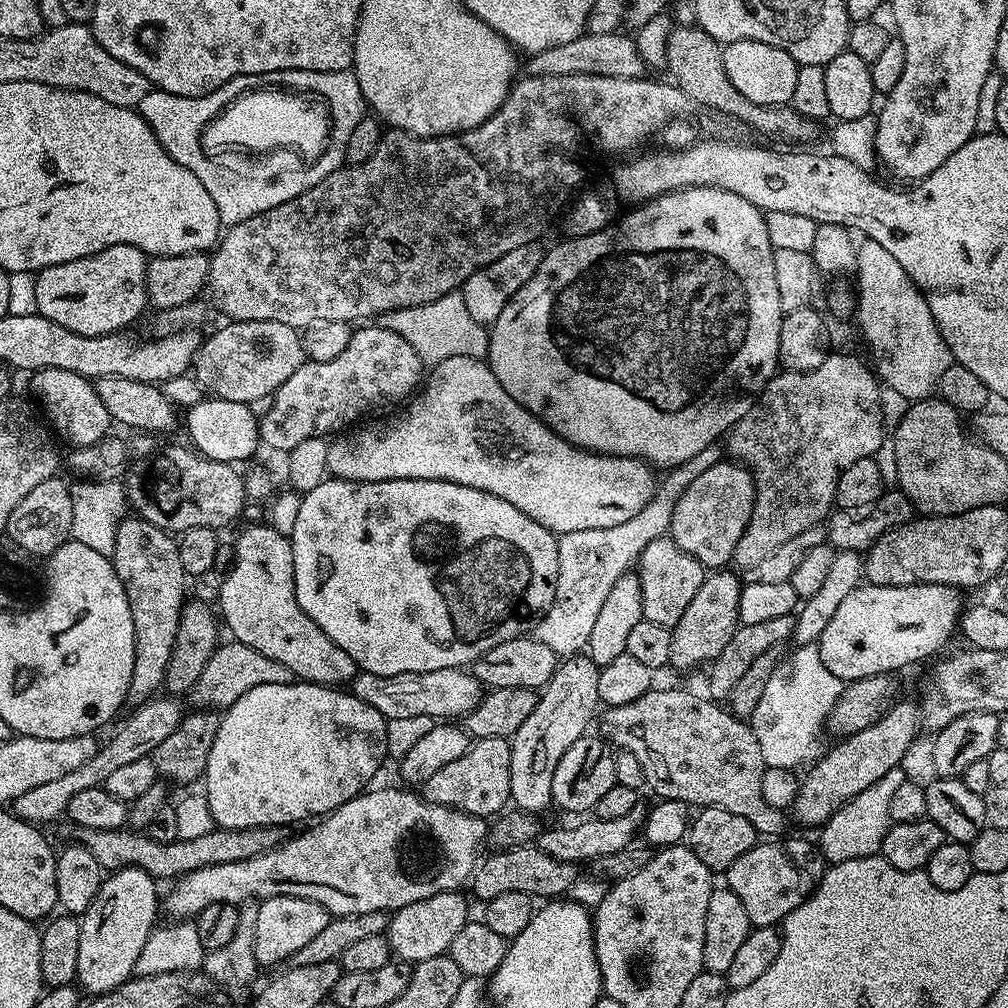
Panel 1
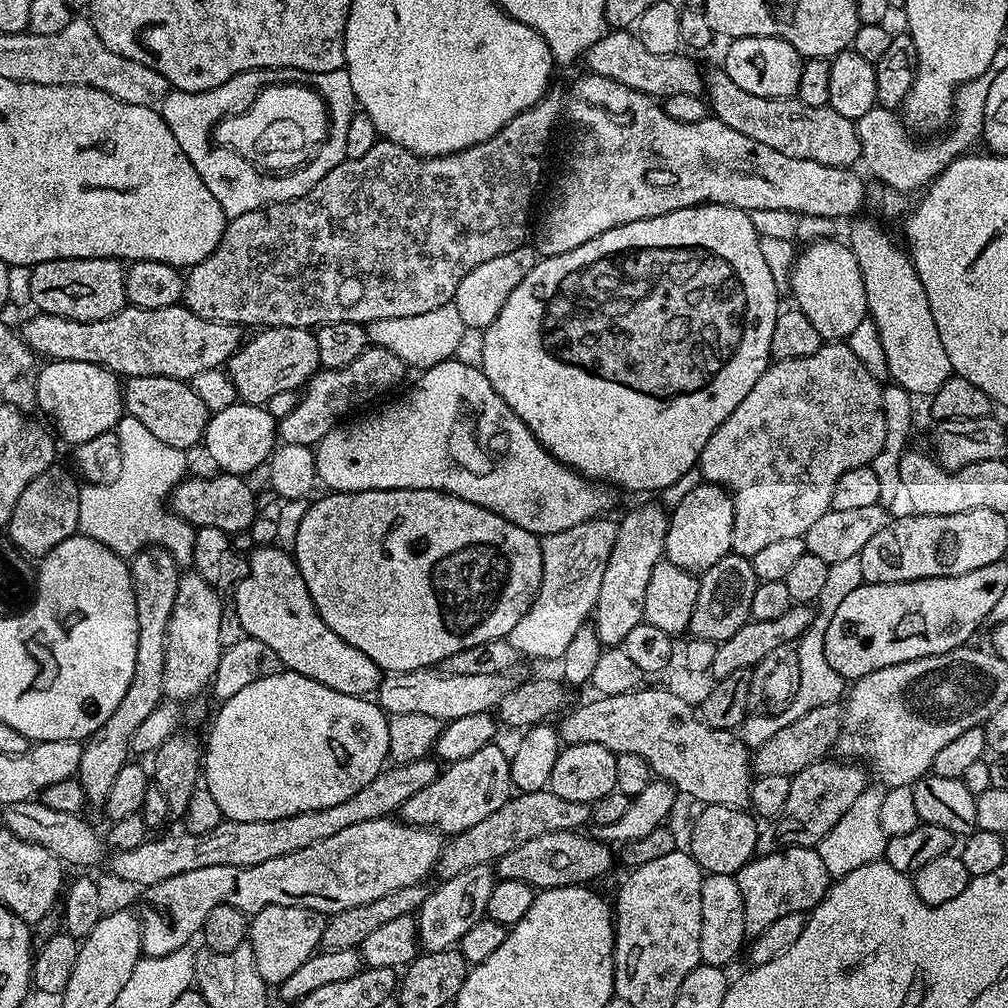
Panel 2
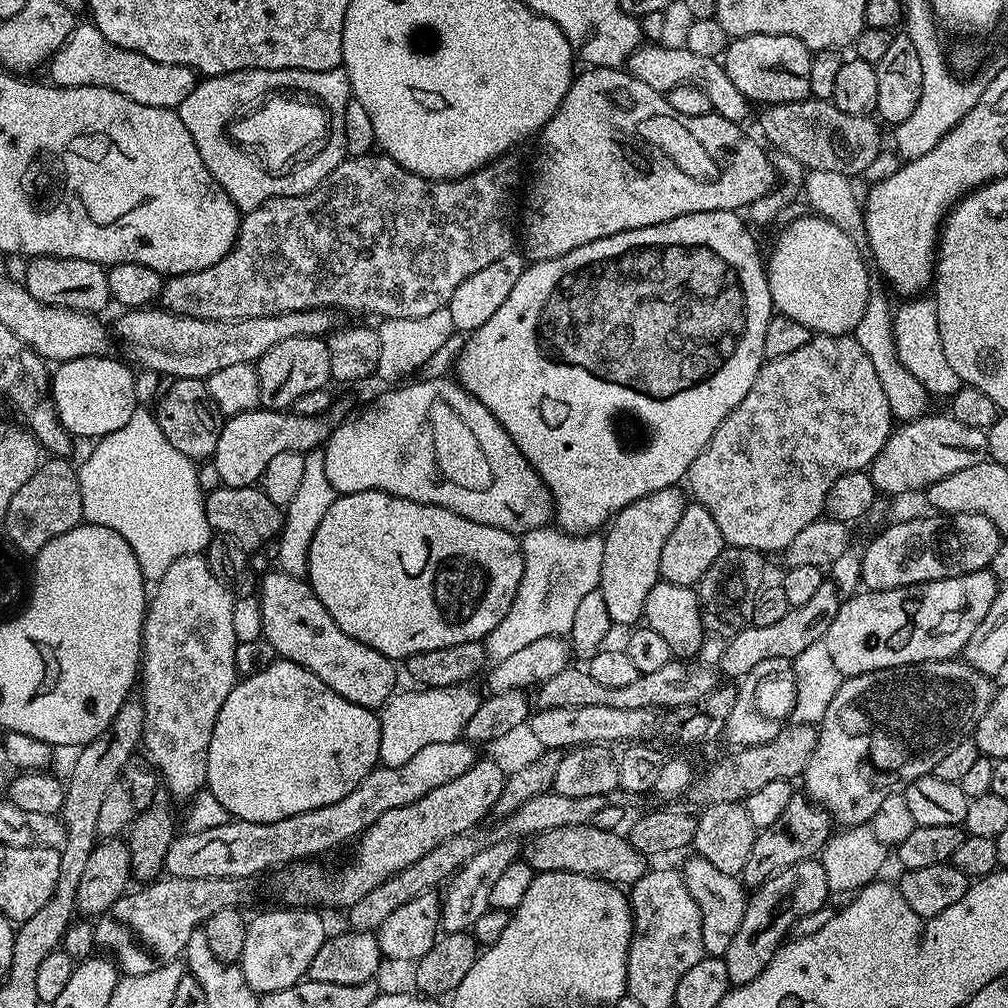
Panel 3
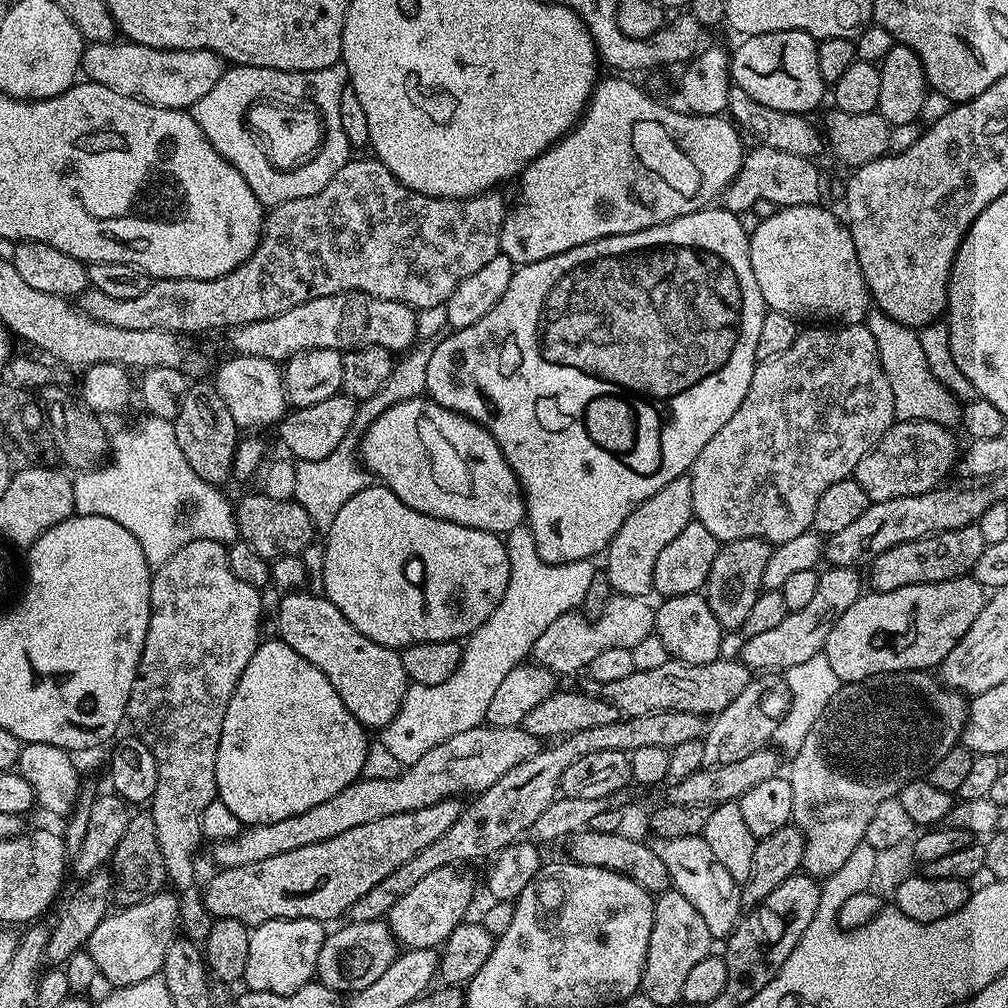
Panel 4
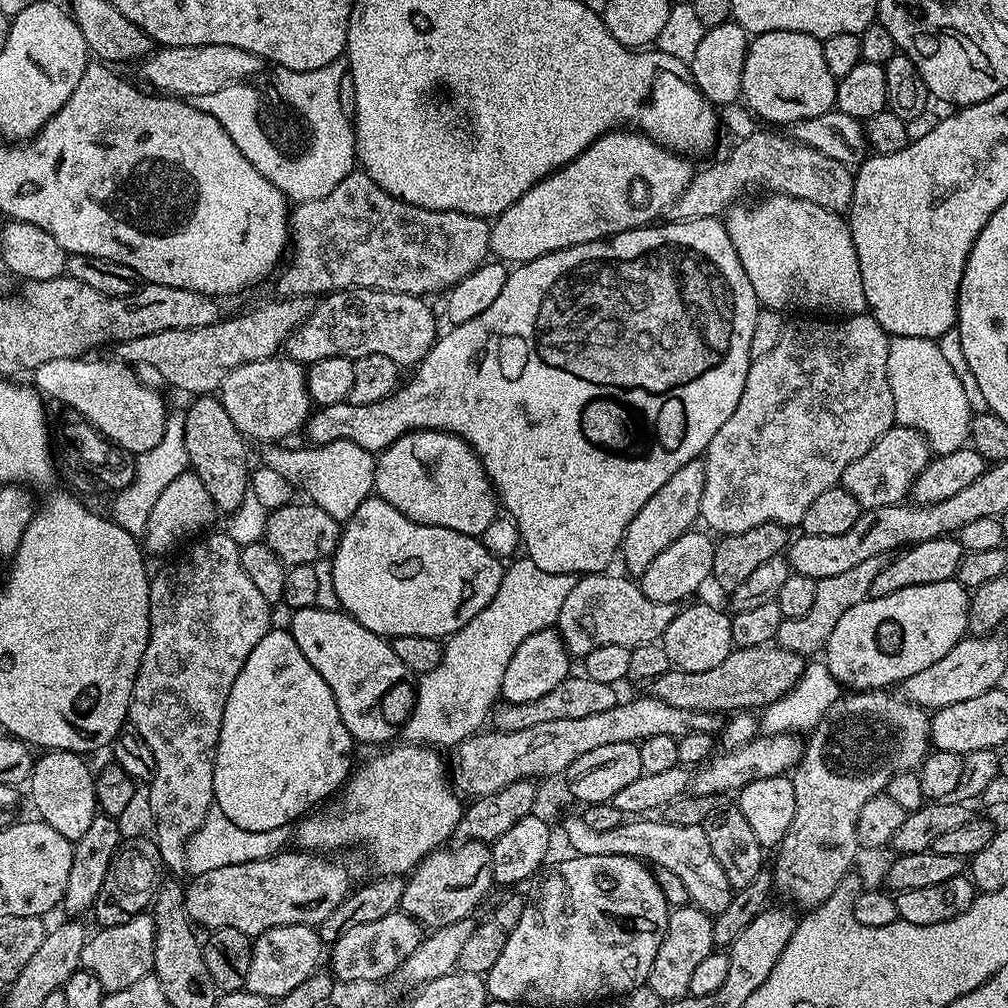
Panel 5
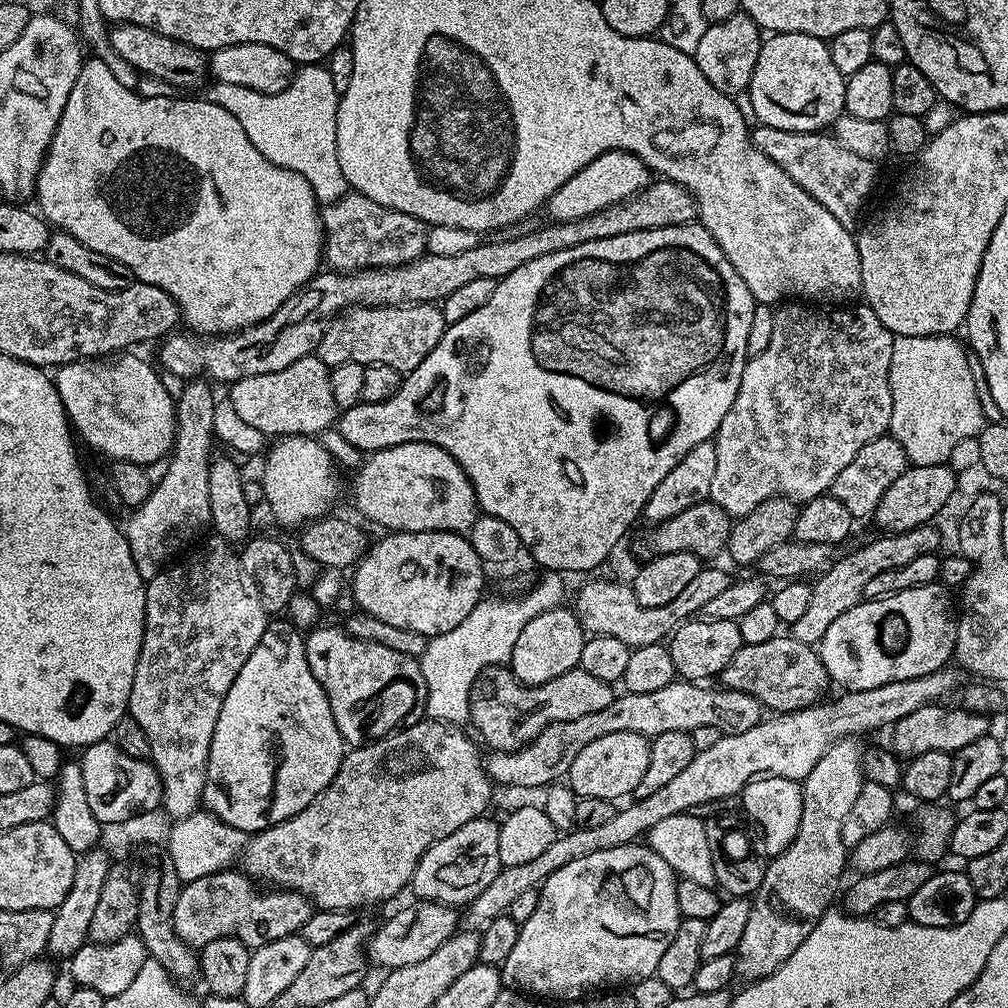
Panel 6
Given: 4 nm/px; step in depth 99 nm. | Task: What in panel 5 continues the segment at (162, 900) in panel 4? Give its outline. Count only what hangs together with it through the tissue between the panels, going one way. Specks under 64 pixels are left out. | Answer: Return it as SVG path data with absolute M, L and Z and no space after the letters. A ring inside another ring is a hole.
M148 914L130 918L130 922L122 922L122 926L110 926L93 931L82 950L81 969L94 974L94 978L98 978L104 987L105 993L126 990L126 986L134 986L138 978L152 972L155 937L154 922Z

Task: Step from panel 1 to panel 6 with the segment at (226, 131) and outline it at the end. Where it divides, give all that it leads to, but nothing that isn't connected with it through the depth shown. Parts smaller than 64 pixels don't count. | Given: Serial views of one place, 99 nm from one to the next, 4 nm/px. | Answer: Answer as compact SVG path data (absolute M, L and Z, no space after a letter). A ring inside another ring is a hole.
M304 66L293 75L290 86L278 94L258 94L254 90L246 90L246 86L230 86L219 82L211 85L213 88L206 92L207 99L212 100L222 110L230 110L238 122L242 122L242 130L246 130L246 138L258 146L258 150L270 162L279 168L294 170L294 174L302 174L306 182L314 190L317 201L327 206L338 202L345 192L349 191L346 178L342 174L342 166L338 166L338 106L340 92L334 90L334 81L330 79L330 72L324 66Z

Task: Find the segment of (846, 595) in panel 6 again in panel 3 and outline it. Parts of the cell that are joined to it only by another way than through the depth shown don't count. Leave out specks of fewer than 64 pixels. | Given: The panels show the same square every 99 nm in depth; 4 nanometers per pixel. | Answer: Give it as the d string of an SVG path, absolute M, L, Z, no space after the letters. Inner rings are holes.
M825 578L820 589L804 605L789 608L788 613L779 622L773 622L770 626L757 626L751 623L741 632L735 632L733 636L727 637L722 658L718 662L719 671L721 673L724 671L728 676L743 678L763 659L795 660L798 654L802 654L802 650L806 650L806 646L823 640L830 630L830 622L834 622L834 614L838 614L841 603L842 593L831 579Z

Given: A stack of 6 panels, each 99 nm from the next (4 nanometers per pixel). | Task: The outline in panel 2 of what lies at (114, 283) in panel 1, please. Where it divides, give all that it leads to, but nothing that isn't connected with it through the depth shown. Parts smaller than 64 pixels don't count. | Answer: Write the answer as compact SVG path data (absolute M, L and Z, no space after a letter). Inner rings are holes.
M110 258L51 260L33 264L30 274L31 307L45 316L71 320L101 320L118 314L126 307L125 265Z

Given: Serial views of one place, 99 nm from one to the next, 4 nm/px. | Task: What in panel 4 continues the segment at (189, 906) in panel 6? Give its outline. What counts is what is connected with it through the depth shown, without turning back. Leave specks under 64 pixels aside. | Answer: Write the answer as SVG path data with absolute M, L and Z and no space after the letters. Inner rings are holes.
M459 799L440 800L434 806L426 806L413 812L399 812L386 818L378 818L374 822L366 822L363 826L354 826L354 830L342 830L342 834L330 838L326 842L314 842L310 846L298 846L298 850L286 850L286 854L274 854L270 858L262 858L262 862L250 862L250 866L234 866L213 871L208 885L203 885L202 895L206 910L213 918L225 920L234 918L238 922L255 926L262 922L270 922L278 918L310 918L321 922L336 920L340 915L351 913L354 902L382 882L402 862L410 862L430 842L442 838L450 826L458 818L462 807Z

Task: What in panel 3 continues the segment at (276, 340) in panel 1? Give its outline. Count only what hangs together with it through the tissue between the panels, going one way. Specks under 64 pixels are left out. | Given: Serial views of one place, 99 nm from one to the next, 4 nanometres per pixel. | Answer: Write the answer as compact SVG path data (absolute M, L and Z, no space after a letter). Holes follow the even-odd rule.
M303 336L302 338L286 338L286 342L278 342L271 350L266 350L255 365L258 378L258 394L260 404L269 410L288 410L299 402L303 396L316 392L330 384L330 350L327 339L319 336Z

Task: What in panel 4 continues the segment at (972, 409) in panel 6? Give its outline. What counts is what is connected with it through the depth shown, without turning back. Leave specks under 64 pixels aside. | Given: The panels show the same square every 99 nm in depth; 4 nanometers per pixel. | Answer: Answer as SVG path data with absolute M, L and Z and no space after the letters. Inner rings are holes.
M879 310L869 311L866 323L878 345L878 358L882 362L886 382L890 382L890 390L894 390L896 420L925 420L945 426L959 425L961 401L957 400L950 390L946 390L946 386L942 386L938 378L934 378L926 362L926 354L922 354L919 335Z

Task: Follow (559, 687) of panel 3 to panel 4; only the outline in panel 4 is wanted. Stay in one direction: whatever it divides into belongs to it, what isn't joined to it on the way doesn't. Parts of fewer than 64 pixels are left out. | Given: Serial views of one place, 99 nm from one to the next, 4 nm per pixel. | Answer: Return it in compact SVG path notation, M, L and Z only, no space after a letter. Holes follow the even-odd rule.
M669 658L664 665L657 666L654 670L636 670L618 682L598 682L591 678L585 679L586 682L582 684L582 688L589 696L597 696L610 702L620 711L621 717L641 716L651 712L685 712L712 718L726 709L726 706L729 706L730 702L733 702L734 698L741 694L749 679L750 670L738 658L734 660L721 658L709 664L687 664L681 660Z

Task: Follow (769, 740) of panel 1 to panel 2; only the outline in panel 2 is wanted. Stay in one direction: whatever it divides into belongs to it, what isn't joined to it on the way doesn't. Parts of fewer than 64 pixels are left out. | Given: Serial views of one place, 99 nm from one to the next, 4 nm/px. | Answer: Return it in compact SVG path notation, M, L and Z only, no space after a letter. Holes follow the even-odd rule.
M824 618L819 620L819 622L813 620L812 625L800 637L797 646L800 683L796 687L795 695L792 696L790 703L783 709L785 712L780 717L750 714L745 718L738 735L748 745L749 749L754 750L758 746L762 746L762 742L766 742L779 728L793 724L798 718L802 718L802 714L814 710L814 706L822 706L823 704L839 701L845 695L846 681L844 677L836 673L834 666L830 666L830 662L826 658L824 639L826 638L827 629Z

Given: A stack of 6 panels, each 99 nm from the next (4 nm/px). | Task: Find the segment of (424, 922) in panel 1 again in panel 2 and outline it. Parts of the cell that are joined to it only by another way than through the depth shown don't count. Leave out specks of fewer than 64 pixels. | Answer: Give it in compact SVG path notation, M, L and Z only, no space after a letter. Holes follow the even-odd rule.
M489 864L471 867L455 878L441 881L429 891L423 906L416 914L417 939L421 949L427 952L455 947L463 934L466 934L475 922L485 917L490 893L496 885L495 869Z

